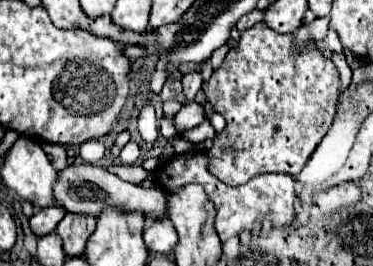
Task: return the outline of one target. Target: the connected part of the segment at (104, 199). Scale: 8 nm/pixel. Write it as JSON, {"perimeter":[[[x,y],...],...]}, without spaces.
{"perimeter":[[[91,164],[69,166],[63,172],[59,172],[59,180],[55,184],[55,198],[63,204],[67,212],[77,212],[93,218],[97,218],[107,208],[115,208],[121,212],[141,212],[145,218],[153,222],[167,216],[167,198],[163,190],[159,192],[159,188],[143,188],[139,184],[123,182],[109,170]]]}

